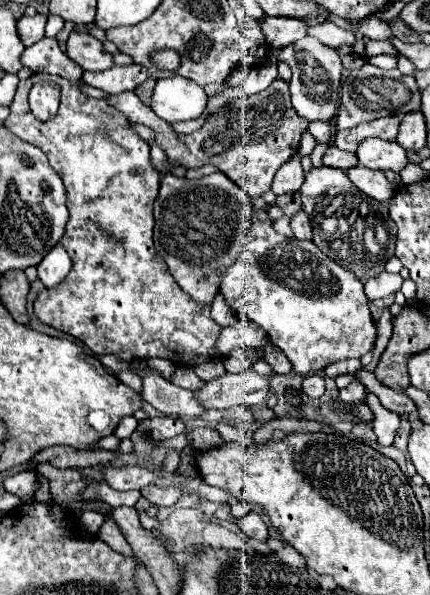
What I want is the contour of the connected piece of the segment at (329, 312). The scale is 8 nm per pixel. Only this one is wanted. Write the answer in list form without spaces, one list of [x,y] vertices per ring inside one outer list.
[[[267,209],[253,211],[253,223],[241,235],[241,241],[241,255],[231,267],[227,267],[225,273],[221,273],[219,293],[235,313],[245,315],[267,333],[269,341],[289,357],[295,373],[311,375],[325,369],[329,363],[359,359],[371,351],[377,329],[371,319],[369,301],[363,293],[363,283],[351,271],[345,271],[323,255],[313,241],[297,241],[279,235],[273,229],[273,219],[269,217]]]

